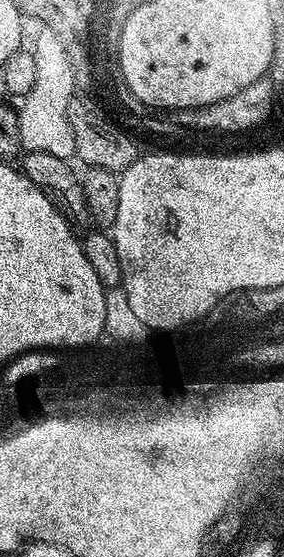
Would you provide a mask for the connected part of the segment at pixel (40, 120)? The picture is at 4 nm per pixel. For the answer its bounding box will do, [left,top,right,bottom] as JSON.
[18,33,77,160]

